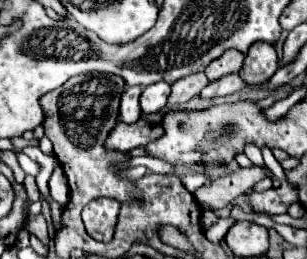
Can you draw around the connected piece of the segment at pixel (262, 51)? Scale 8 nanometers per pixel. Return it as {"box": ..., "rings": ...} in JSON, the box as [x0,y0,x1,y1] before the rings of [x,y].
{"box":[239,42,279,86],"rings":[[[257,42],[249,48],[245,62],[239,70],[239,76],[243,78],[245,84],[249,86],[259,86],[265,84],[279,68],[279,60],[275,54],[275,48],[267,42]]]}

